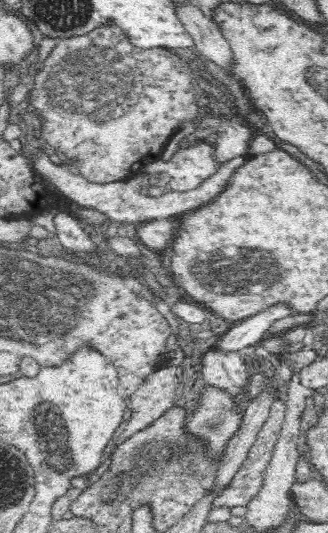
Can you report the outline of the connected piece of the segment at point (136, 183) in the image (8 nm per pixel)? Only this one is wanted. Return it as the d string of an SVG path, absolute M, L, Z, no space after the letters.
M43 152L36 153L33 157L33 167L41 174L41 177L46 178L51 184L54 184L61 193L72 194L73 200L79 206L95 209L103 213L106 217L109 217L110 220L118 220L121 223L133 222L135 224L145 222L145 220L169 218L176 215L181 216L191 210L196 210L199 207L205 206L225 190L230 176L242 164L245 164L249 158L248 156L237 157L219 164L217 172L212 174L197 188L188 190L187 192L164 192L160 196L153 197L145 194L143 190L146 184L145 176L135 177L128 181L123 180L107 184L95 184L89 182L81 174L73 175L70 171L67 171L65 166L57 166L57 164L54 164Z

